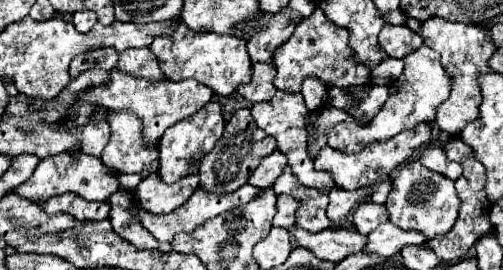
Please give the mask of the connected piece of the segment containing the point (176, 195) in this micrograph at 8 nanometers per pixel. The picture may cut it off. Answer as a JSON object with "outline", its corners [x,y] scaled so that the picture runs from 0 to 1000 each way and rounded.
{"outline":[[[300,644],[268,696],[268,733],[288,785],[336,793],[376,741],[396,689],[396,644],[368,652],[360,681],[328,681],[312,644]]]}

